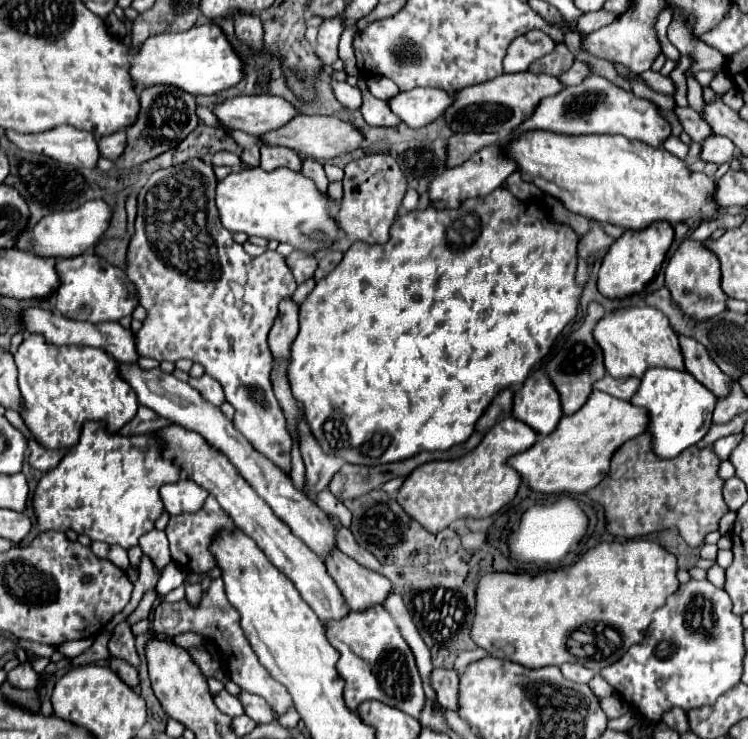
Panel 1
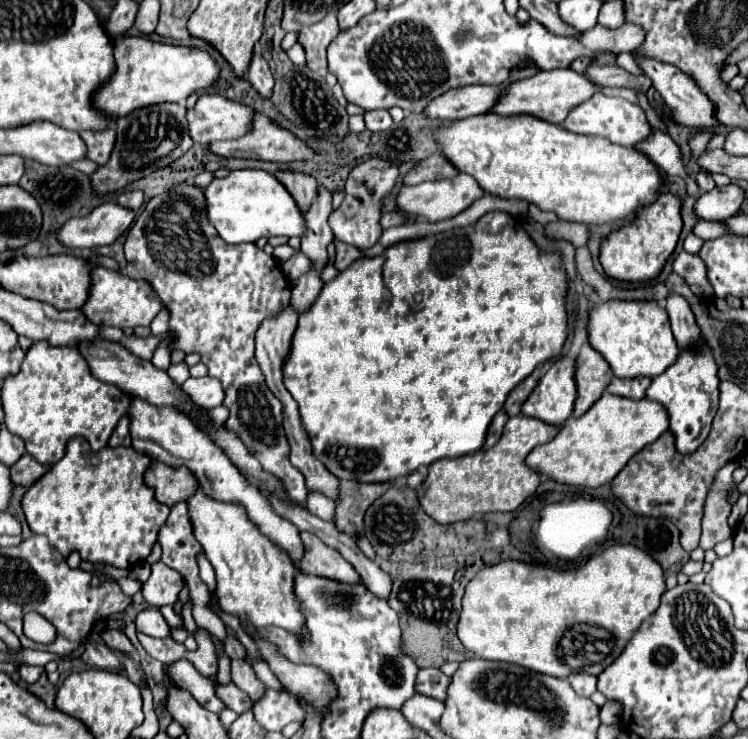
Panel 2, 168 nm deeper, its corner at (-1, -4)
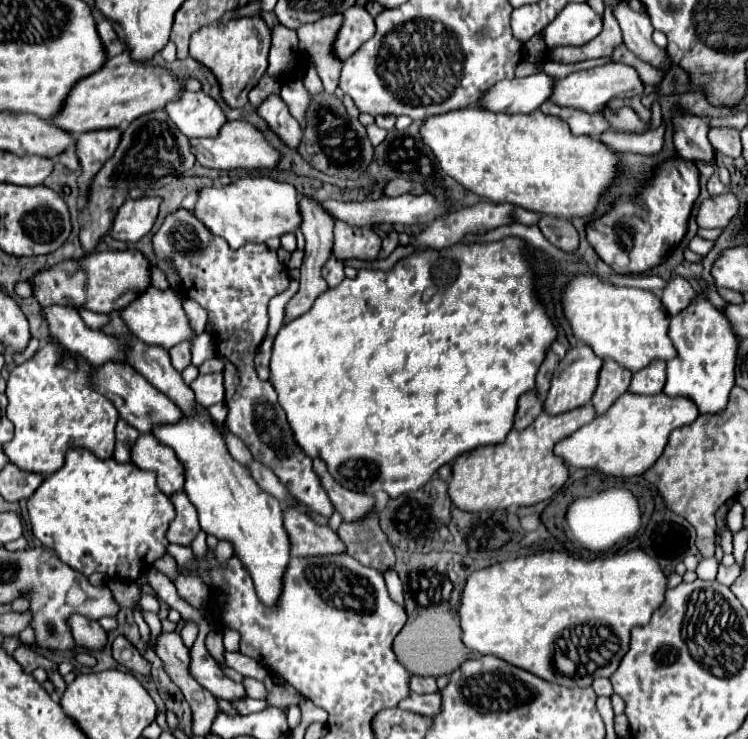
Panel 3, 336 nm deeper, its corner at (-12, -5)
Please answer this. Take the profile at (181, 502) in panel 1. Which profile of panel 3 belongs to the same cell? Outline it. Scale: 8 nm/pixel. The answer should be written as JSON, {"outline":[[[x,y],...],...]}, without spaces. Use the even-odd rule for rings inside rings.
{"outline":[[[140,434],[140,440],[132,446],[132,462],[136,462],[142,470],[154,472],[158,478],[158,488],[166,496],[184,488],[182,464],[172,448],[162,446],[152,434]]]}

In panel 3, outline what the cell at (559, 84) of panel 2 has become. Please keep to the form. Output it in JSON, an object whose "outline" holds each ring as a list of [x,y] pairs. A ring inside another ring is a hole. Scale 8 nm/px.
{"outline":[[[608,62],[608,64],[598,66],[598,68],[572,72],[570,76],[558,80],[550,100],[554,104],[578,108],[584,112],[600,112],[606,108],[606,104],[612,98],[630,98],[630,96],[640,96],[642,92],[644,92],[644,84],[632,66],[622,64],[622,62]]]}

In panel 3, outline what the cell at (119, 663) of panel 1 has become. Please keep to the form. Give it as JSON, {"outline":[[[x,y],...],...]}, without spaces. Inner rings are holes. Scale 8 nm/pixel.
{"outline":[[[72,614],[68,618],[68,626],[74,636],[74,642],[80,648],[88,648],[88,650],[102,650],[104,648],[106,632],[102,630],[102,626],[98,622],[88,620],[80,614]]]}

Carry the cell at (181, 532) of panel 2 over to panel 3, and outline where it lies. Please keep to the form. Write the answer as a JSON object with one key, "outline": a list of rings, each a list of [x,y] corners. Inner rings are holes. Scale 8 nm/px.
{"outline":[[[184,492],[172,494],[170,500],[172,500],[174,508],[176,508],[176,518],[172,520],[172,526],[168,526],[166,538],[172,544],[190,546],[192,540],[196,538],[198,530],[200,530],[196,508],[192,506],[192,502],[188,500],[188,496]]]}

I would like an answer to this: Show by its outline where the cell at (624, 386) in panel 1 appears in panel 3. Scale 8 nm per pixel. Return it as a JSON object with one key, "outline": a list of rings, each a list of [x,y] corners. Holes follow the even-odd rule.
{"outline":[[[654,360],[654,364],[648,364],[648,368],[634,372],[630,392],[634,392],[634,394],[658,394],[658,392],[662,392],[664,384],[666,384],[666,364],[660,360]]]}

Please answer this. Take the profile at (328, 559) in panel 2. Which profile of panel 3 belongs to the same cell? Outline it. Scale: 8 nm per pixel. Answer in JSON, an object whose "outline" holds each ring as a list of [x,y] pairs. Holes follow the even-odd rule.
{"outline":[[[284,508],[284,530],[290,538],[290,556],[328,556],[344,552],[344,544],[328,526],[316,524],[308,514]]]}

